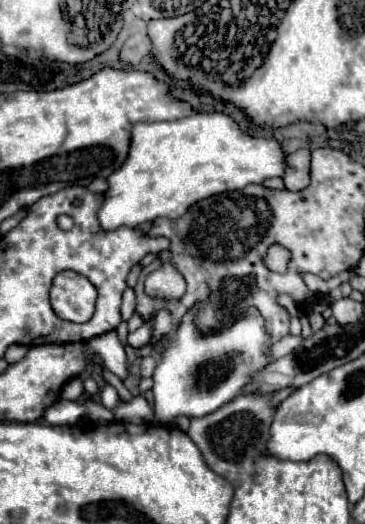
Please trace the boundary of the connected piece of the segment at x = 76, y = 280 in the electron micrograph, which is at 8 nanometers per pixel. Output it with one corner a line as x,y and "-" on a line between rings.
62,271
54,277
50,303
56,315
70,321
90,321
98,299
96,287
76,271

